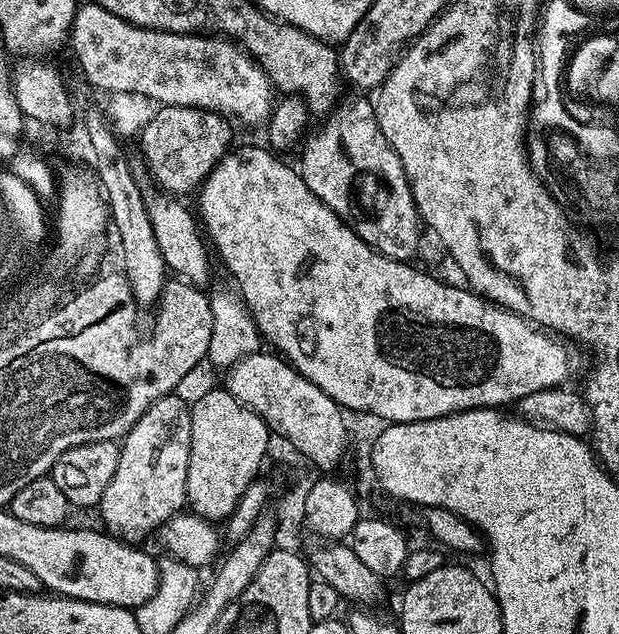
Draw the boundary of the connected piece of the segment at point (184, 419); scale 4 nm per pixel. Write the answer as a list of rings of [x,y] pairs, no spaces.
[[[177,393],[166,394],[164,397],[157,398],[155,402],[150,403],[150,407],[142,413],[140,420],[136,420],[136,424],[127,432],[125,438],[121,439],[118,463],[116,464],[116,476],[112,476],[112,484],[108,484],[108,488],[104,488],[104,496],[98,501],[96,510],[97,513],[102,513],[103,524],[101,523],[101,525],[105,527],[110,534],[121,539],[123,542],[131,544],[141,543],[141,538],[148,537],[153,530],[154,533],[161,531],[162,525],[187,505],[186,481],[188,480],[188,456],[190,455],[190,445],[192,444],[191,403],[189,401],[185,402],[184,399],[178,397],[179,395]]]

